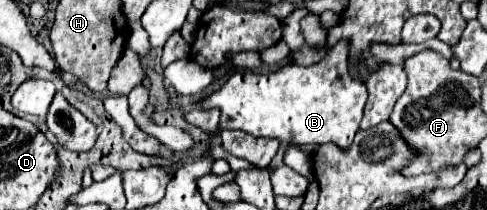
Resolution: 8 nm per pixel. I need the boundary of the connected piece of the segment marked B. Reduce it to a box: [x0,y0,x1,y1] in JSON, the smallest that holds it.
[196,41,368,149]

